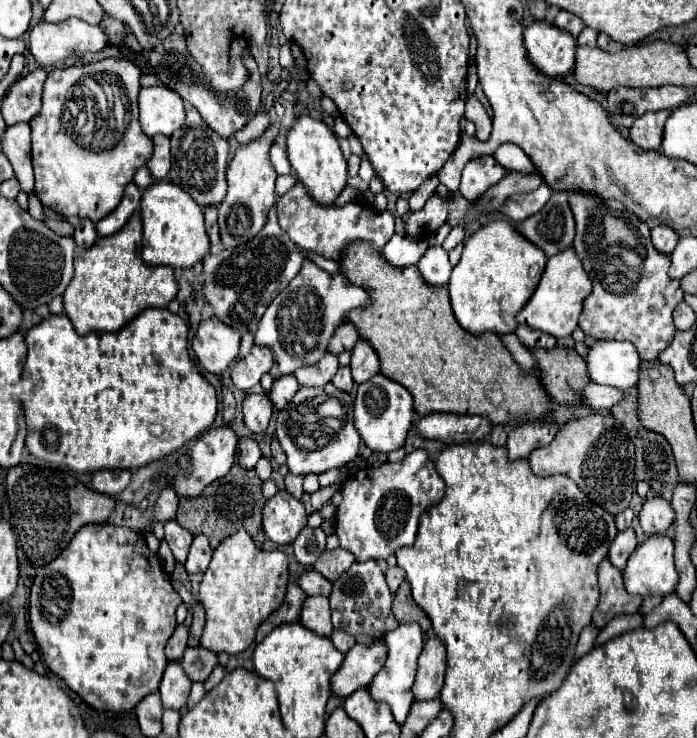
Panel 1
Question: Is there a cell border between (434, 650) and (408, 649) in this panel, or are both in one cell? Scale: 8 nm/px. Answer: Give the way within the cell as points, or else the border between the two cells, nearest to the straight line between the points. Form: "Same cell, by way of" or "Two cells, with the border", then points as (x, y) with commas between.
Two cells, with the border (415, 701), (412, 693), (412, 687), (414, 684), (414, 679), (417, 671), (417, 660), (421, 655), (422, 649), (424, 648), (425, 640)

